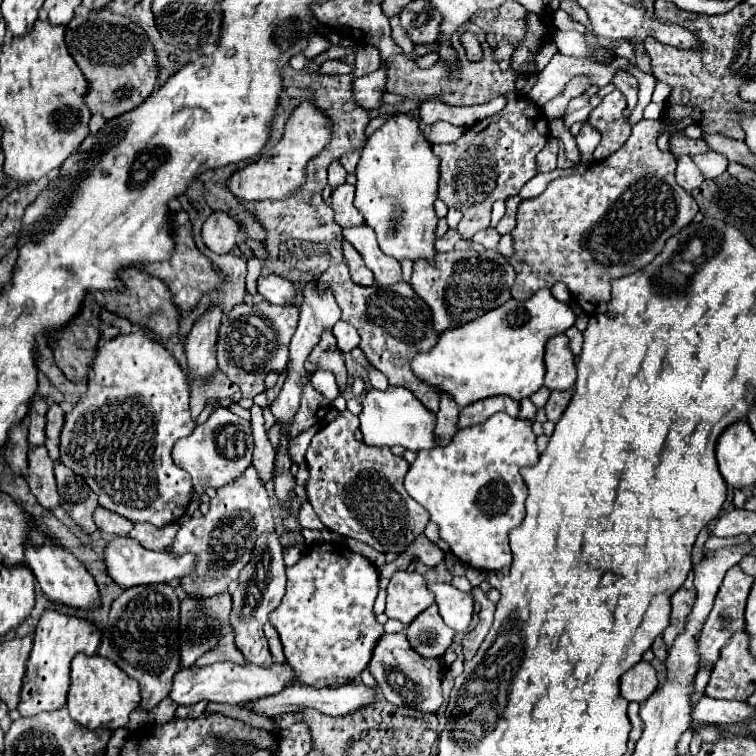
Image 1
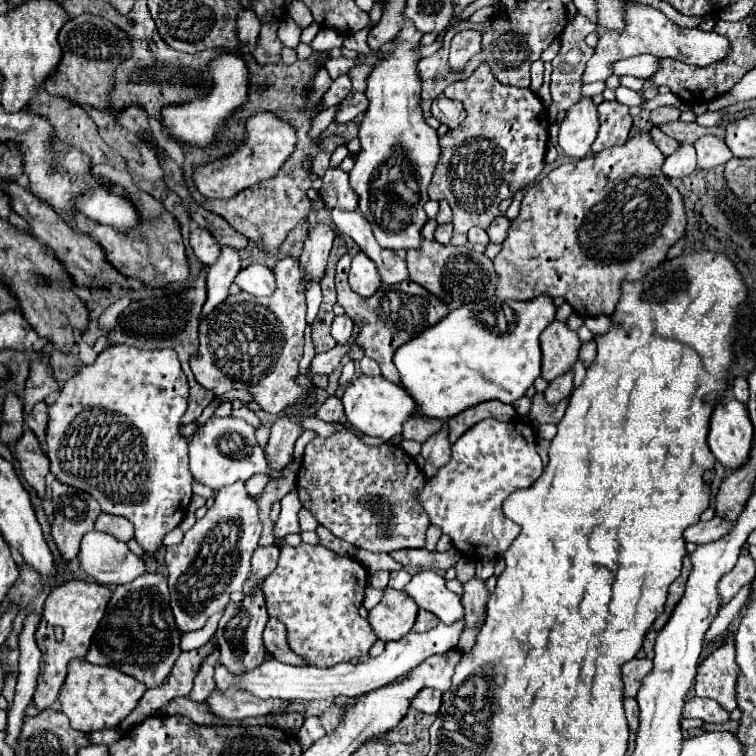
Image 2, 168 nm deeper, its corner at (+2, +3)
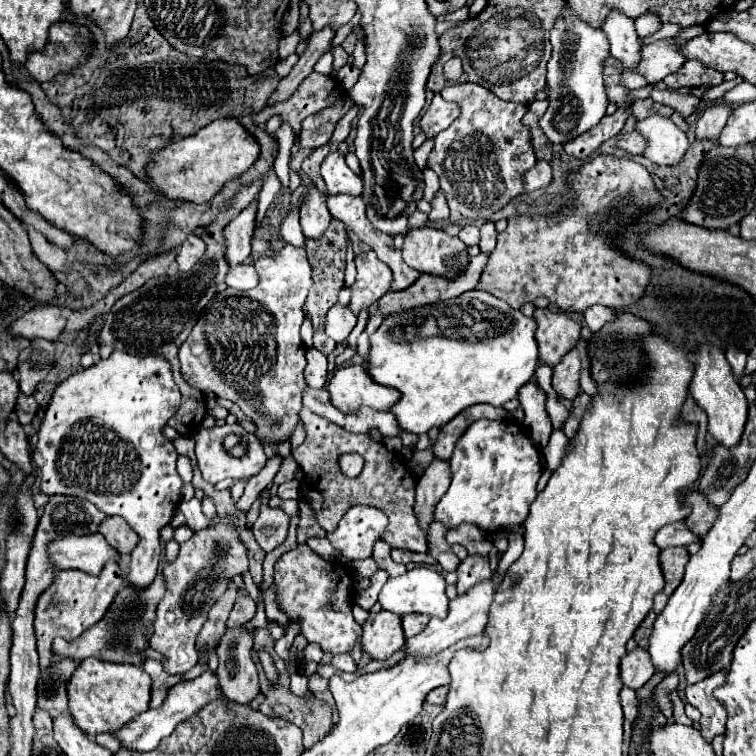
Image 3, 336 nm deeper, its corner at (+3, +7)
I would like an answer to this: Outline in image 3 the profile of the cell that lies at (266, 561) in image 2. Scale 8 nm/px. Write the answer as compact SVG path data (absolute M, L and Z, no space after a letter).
M238 588L238 602L234 604L232 612L230 612L230 618L228 618L228 626L238 626L238 624L244 624L248 620L254 618L254 612L256 612L256 604L254 600L250 598L250 594L244 590L244 588Z

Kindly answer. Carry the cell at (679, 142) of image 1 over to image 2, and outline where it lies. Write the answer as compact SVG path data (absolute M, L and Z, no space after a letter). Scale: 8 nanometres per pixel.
M655 126L649 130L649 134L651 134L651 138L653 138L653 144L663 152L663 156L673 154L673 152L677 150L677 146L679 146L679 142L677 142L677 140L673 140L673 138L665 136L665 134L663 134L663 132L659 132L659 128L655 128Z

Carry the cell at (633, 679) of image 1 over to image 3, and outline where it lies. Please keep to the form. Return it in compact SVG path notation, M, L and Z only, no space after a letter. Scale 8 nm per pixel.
M636 648L632 652L628 652L622 662L620 662L620 678L622 684L638 690L642 688L650 678L654 676L654 666L650 660L650 654L642 648Z

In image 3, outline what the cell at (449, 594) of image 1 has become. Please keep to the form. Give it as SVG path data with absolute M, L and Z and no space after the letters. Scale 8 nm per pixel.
M416 566L398 578L388 578L388 582L384 584L384 588L380 592L378 602L384 610L390 610L390 612L396 612L402 616L410 614L410 612L420 612L420 614L442 618L448 612L448 596L444 592L444 588L446 588L446 582L440 572L436 572L428 566Z

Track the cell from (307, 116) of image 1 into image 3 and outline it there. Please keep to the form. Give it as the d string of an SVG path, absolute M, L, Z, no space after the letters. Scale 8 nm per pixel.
M226 118L214 120L206 128L202 128L202 132L162 148L150 162L148 174L152 178L152 186L156 186L168 198L200 204L216 196L226 182L246 172L258 160L258 156L258 140L236 118Z

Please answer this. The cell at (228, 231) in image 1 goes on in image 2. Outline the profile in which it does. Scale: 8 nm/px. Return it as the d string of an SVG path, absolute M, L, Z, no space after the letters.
M195 228L193 232L191 232L191 240L189 240L189 244L191 244L191 250L193 250L193 254L197 256L197 260L201 262L201 264L205 264L205 266L211 266L215 260L217 260L217 256L219 256L219 244L217 244L217 240L207 232L207 230L203 230L203 228Z

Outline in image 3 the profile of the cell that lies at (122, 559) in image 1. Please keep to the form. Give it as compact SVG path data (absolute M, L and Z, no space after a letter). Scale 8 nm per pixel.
M100 532L86 536L66 536L54 540L48 548L50 560L56 568L64 570L82 570L92 576L98 576L108 562L118 562L118 550L106 544Z

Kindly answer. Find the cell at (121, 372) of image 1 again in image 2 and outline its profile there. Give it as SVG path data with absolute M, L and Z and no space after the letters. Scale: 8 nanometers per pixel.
M109 346L105 348L97 360L91 364L91 366L83 366L79 368L77 376L69 378L65 382L65 386L59 390L59 396L55 400L53 406L49 406L49 422L47 422L47 458L51 462L51 472L55 474L55 478L67 486L73 486L73 488L79 488L87 494L91 494L103 512L109 512L109 514L117 514L117 516L123 516L127 518L133 526L135 526L135 540L137 544L143 548L143 552L147 556L155 556L159 552L159 548L163 546L161 540L165 538L165 534L173 528L179 526L179 522L183 520L185 516L185 510L189 506L189 500L193 496L191 492L191 472L189 472L189 456L187 456L187 442L185 438L181 436L179 428L181 428L181 416L185 414L187 410L187 396L189 396L189 386L187 386L187 378L181 370L181 364L177 360L177 354L169 348L165 350L153 350L153 352L147 352L147 350L139 350L139 348L133 348L133 346Z

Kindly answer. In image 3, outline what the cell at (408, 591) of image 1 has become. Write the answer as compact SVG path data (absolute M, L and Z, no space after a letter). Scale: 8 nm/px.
M380 610L368 614L368 620L362 624L362 650L368 652L374 660L386 660L404 646L402 616Z

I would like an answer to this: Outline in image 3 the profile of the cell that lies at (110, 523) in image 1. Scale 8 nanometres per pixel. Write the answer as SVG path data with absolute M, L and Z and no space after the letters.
M110 516L106 518L100 528L98 528L100 534L104 534L104 538L120 552L120 554L126 554L126 552L132 552L134 544L136 544L136 532L126 524L126 520L122 520L120 516Z

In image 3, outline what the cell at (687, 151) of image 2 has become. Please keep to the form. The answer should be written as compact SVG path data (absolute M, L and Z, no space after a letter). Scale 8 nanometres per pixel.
M660 114L640 120L636 124L636 130L642 132L648 140L648 148L644 156L658 166L678 164L690 146L686 134Z

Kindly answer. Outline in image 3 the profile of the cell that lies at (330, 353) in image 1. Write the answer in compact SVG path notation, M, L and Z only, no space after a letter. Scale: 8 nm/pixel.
M332 220L330 228L324 232L322 240L306 240L306 252L308 252L308 262L312 266L312 288L304 304L304 314L312 320L314 324L314 348L318 348L322 354L330 354L336 348L336 342L330 340L324 332L324 320L326 312L334 306L340 288L344 286L344 268L346 268L346 252L348 252L348 232L346 226L340 220Z

